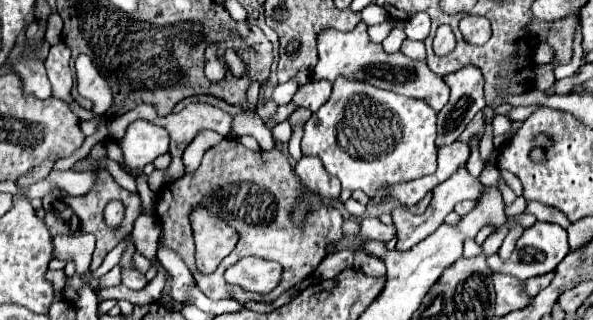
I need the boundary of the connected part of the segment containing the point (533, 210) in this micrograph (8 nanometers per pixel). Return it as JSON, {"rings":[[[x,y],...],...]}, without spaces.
{"rings":[[[535,200],[533,202],[527,202],[525,214],[533,214],[539,222],[553,222],[553,224],[559,224],[563,228],[567,228],[571,224],[559,210],[551,208],[551,206],[545,206],[541,202],[535,202]]]}

